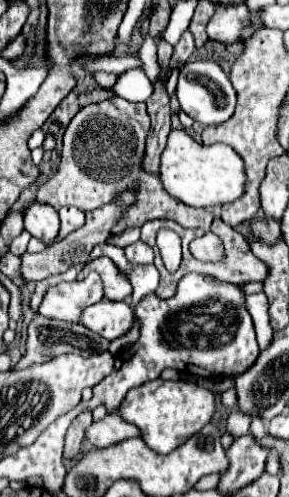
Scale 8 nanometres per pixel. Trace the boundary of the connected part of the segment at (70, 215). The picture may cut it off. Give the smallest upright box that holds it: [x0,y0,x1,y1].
[52,206,86,244]

